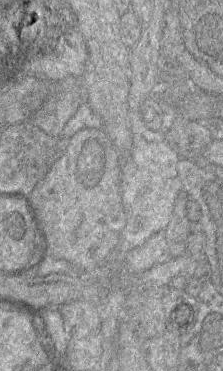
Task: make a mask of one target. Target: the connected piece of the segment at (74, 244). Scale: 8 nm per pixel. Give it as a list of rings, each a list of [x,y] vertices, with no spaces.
[[[85,128],[69,139],[64,154],[30,194],[37,221],[48,242],[48,255],[69,261],[78,271],[88,272],[115,252],[126,225],[120,188],[121,169],[121,155],[103,129]]]

